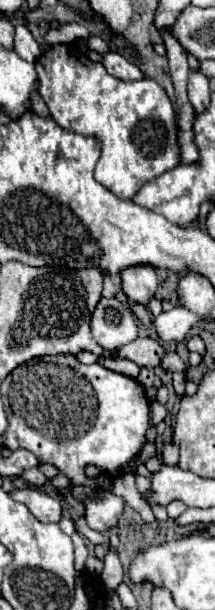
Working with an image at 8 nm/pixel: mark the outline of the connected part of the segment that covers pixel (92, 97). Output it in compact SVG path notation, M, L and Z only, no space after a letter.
M52 45L36 59L38 93L46 101L52 119L64 129L80 135L96 135L102 141L100 163L94 177L120 199L132 199L148 181L180 165L178 119L166 91L152 79L120 81L106 73L102 63L92 63L76 45Z

